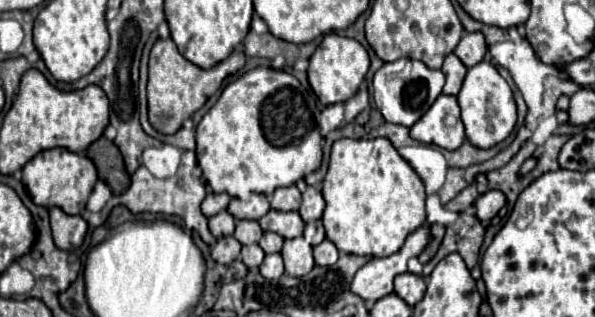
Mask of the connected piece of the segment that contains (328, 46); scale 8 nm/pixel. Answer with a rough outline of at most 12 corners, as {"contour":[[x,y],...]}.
{"contour":[[330,33],[310,57],[322,105],[344,103],[370,67],[358,41]]}

